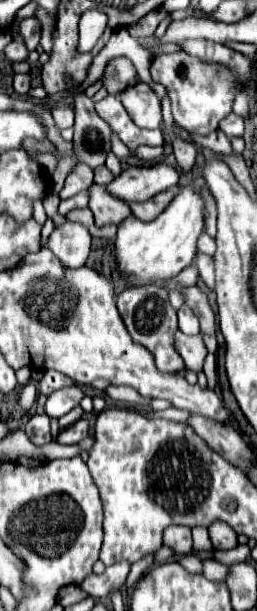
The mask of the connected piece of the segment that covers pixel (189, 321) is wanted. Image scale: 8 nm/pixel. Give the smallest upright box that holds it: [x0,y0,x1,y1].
[179,304,199,334]

